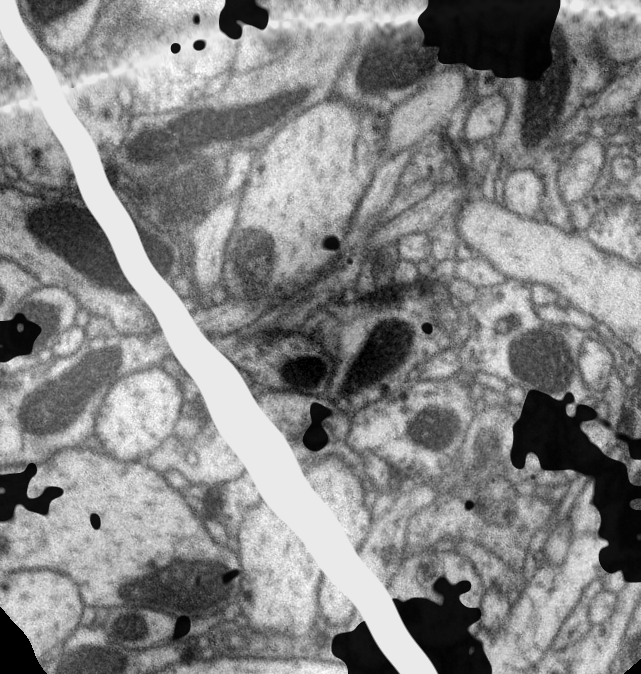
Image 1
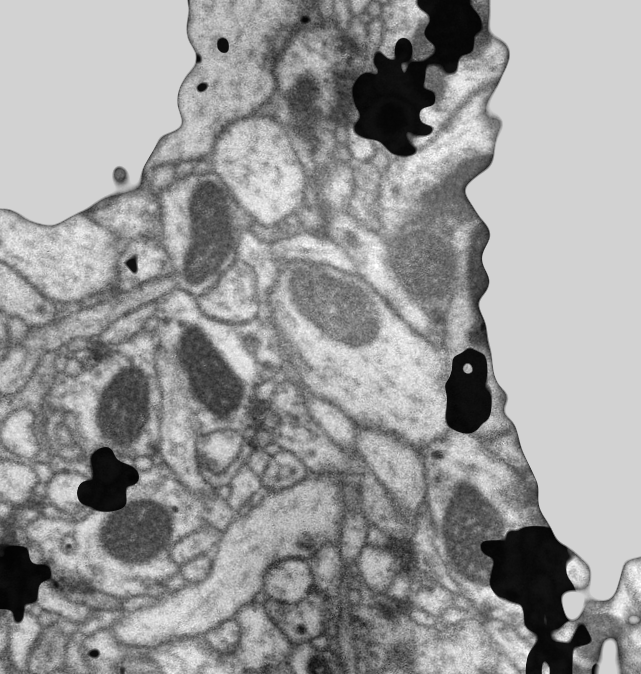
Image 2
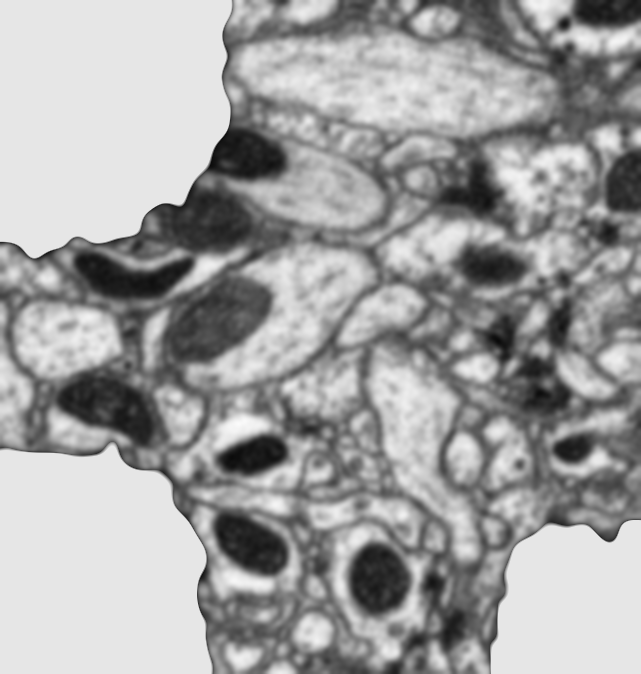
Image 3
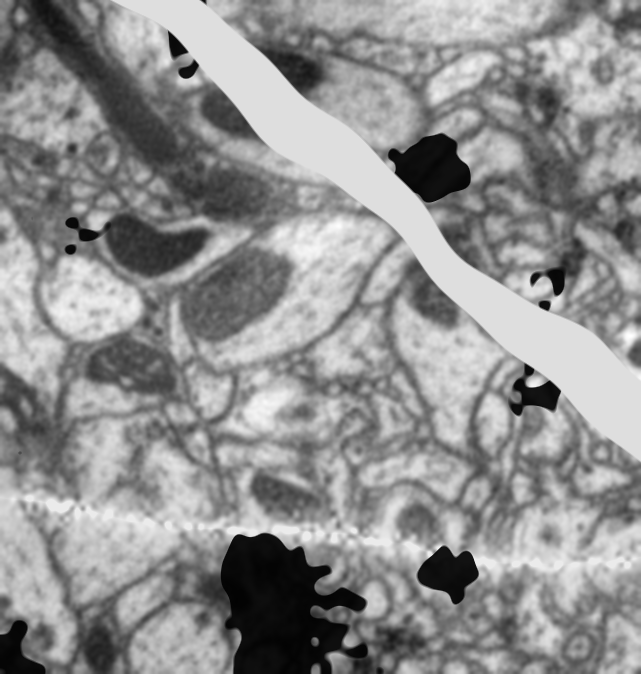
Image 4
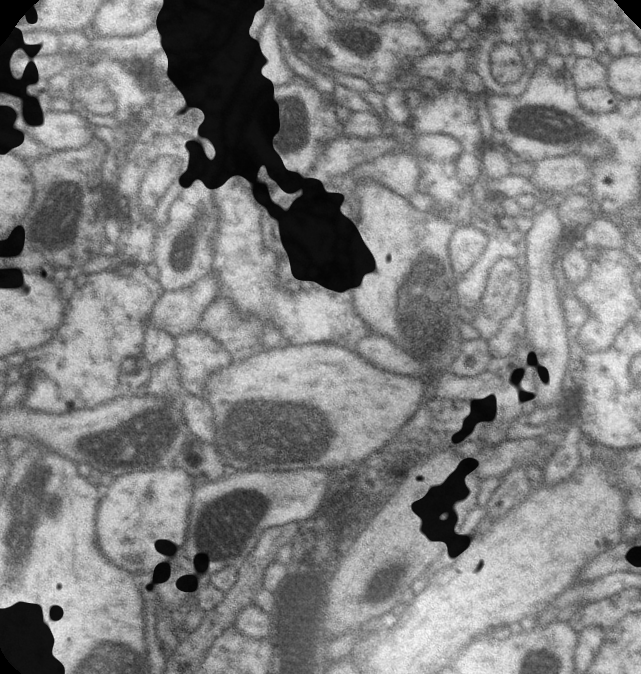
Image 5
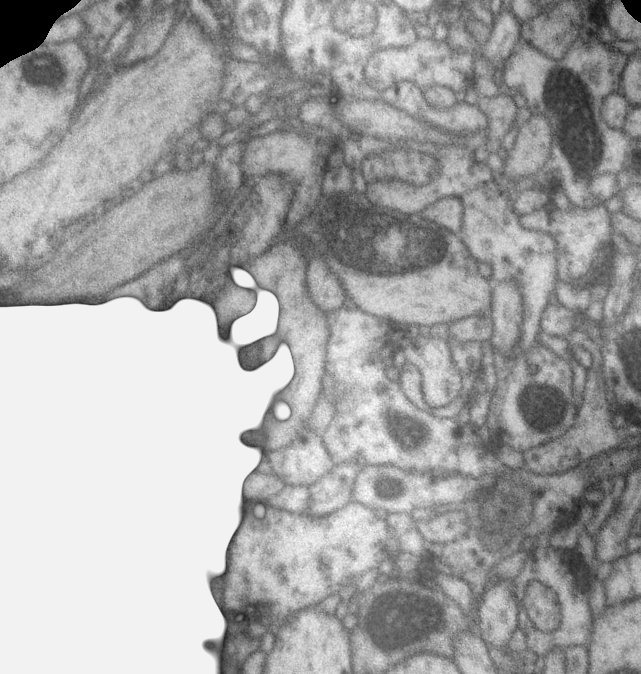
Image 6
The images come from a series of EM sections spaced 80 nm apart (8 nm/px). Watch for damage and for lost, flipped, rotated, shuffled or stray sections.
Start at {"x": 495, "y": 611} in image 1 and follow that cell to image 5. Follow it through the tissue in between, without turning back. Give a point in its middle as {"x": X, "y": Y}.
{"x": 62, "y": 131}

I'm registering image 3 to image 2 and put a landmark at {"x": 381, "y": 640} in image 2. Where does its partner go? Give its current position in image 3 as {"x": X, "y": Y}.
{"x": 556, "y": 388}

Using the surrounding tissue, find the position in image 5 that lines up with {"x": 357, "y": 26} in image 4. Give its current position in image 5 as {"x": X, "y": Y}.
{"x": 483, "y": 554}

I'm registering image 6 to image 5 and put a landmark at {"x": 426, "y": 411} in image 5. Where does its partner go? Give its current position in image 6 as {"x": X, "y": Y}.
{"x": 280, "y": 225}

